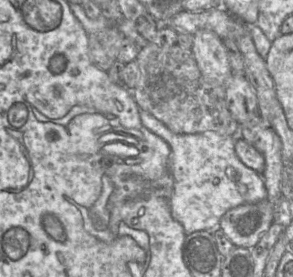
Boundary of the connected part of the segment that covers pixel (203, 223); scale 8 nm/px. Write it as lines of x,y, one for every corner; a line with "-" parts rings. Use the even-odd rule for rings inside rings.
140,110
140,119
144,127
164,139
170,147
170,173
173,178
170,211
173,219
183,226
186,236
197,231
213,231
219,227
222,216
230,209
267,199
263,176
245,166
235,153
235,141
239,136
224,136
213,131
176,134
144,110

